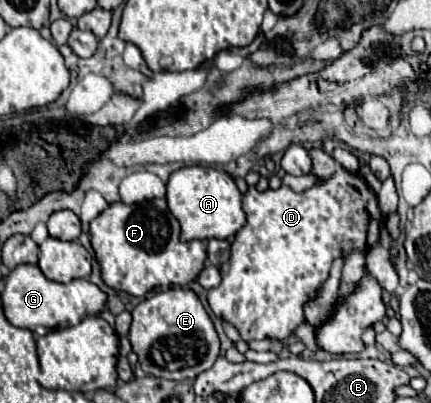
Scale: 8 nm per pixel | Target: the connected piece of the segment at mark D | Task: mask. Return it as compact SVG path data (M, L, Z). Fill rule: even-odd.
M311 149L309 153L313 157L313 175L323 179L315 187L303 193L295 193L285 185L267 191L257 191L255 185L247 189L247 193L243 195L247 225L237 233L231 245L231 259L221 265L221 285L207 291L211 311L219 319L229 321L241 333L243 341L265 337L287 339L289 335L293 335L293 331L305 321L305 303L317 295L317 291L329 277L333 259L341 253L347 255L351 249L367 251L373 243L377 243L379 231L385 223L385 217L377 207L377 197L367 187L365 179L343 169L341 163L337 163L323 149Z

